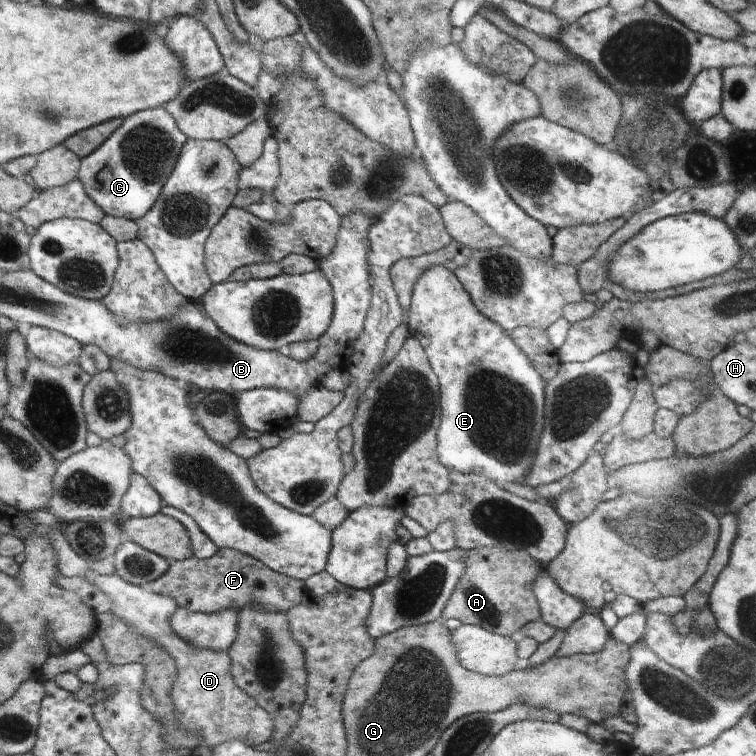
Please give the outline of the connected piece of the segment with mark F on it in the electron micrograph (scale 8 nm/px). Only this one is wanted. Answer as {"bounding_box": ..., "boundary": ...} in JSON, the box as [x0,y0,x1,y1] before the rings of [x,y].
{"bounding_box":[145,548,307,614],"boundary":[[[233,548],[218,549],[210,558],[192,556],[186,560],[169,561],[168,570],[145,587],[150,592],[174,598],[174,602],[182,608],[206,614],[234,606],[242,609],[248,604],[256,604],[266,612],[284,612],[304,600],[304,589],[307,588],[305,581],[270,570],[260,560]]]}

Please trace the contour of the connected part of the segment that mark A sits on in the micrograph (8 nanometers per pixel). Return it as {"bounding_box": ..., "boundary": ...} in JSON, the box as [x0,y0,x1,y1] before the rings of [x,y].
{"bounding_box":[440,547,541,637],"boundary":[[[502,547],[473,548],[464,554],[466,572],[458,580],[440,619],[454,618],[463,625],[481,626],[504,637],[520,635],[526,623],[541,618],[539,604],[534,594],[534,580],[538,576],[539,564],[526,552],[513,552]]]}

